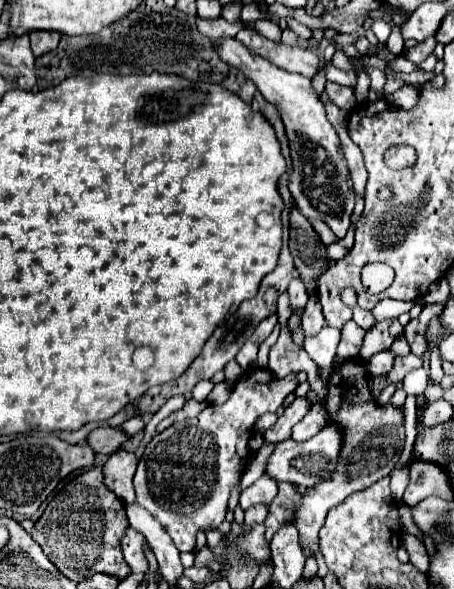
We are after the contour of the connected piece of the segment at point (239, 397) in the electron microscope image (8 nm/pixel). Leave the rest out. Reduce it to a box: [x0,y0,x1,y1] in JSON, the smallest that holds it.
[134,368,298,552]

